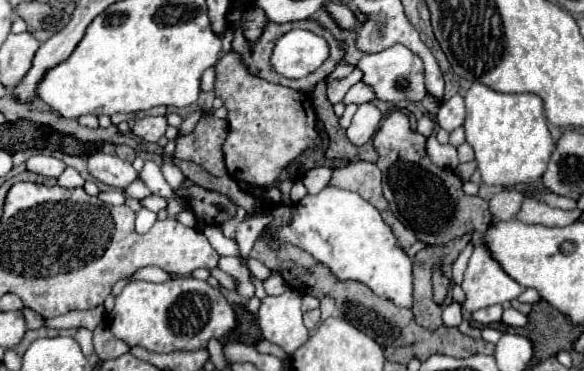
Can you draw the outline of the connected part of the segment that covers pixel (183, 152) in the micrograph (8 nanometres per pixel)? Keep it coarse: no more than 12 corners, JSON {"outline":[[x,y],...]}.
{"outline":[[202,114],[176,138],[174,156],[226,176],[222,144],[228,122]]}

